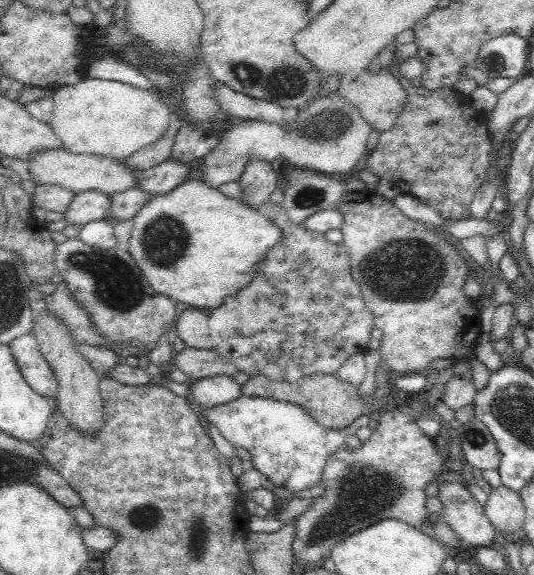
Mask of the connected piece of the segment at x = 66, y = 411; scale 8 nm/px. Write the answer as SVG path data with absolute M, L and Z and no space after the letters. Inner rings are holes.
M47 311L43 315L35 316L31 330L56 380L57 391L51 399L54 410L82 436L96 436L104 426L103 400L99 393L101 378L98 372L92 369L80 353L76 353L76 340L71 337L69 328L66 328L55 316L50 316Z

